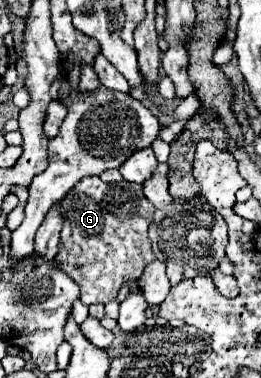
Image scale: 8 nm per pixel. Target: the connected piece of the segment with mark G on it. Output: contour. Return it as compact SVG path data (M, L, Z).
M98 176L82 178L74 186L74 190L66 194L62 202L62 216L64 216L64 226L60 232L60 250L56 254L58 266L80 286L80 300L86 306L108 304L118 296L124 284L138 280L144 268L156 260L148 238L148 226L152 224L154 218L154 206L146 200L142 184L132 184L126 180L108 184Z

